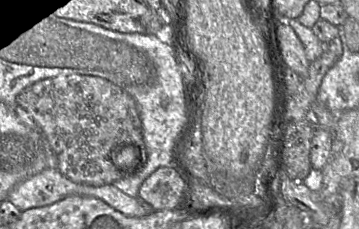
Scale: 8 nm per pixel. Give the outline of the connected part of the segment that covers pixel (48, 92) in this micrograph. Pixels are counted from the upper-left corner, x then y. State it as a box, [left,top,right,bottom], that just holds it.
[16,74,146,186]

